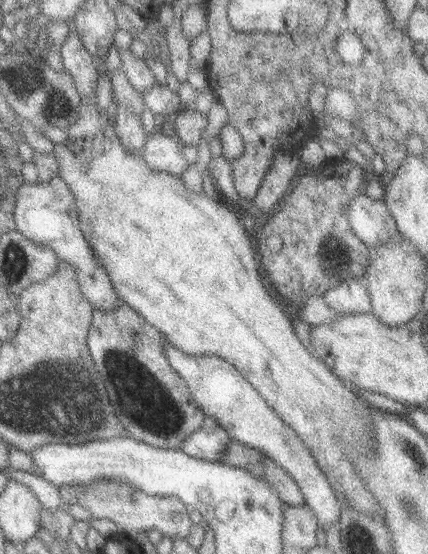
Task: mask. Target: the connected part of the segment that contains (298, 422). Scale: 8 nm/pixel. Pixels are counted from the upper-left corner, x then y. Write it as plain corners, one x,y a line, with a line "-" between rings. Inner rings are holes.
71,28
58,50
62,70
71,76
82,100
75,124
64,129
67,143
54,144
51,157
57,163
57,177
73,196
84,239
93,256
100,260
118,301
159,331
173,348
191,356
216,356
231,364
281,422
299,437
333,492
341,493
352,509
382,520
382,510
356,476
351,459
344,454
345,447
351,447
359,456
372,453
367,405
356,394
351,394
348,385
337,380
319,358
312,357
293,334
289,318
269,296
259,278
261,273
257,274
256,252
247,238
243,218
237,218
241,215
233,212
232,207
221,199
206,197
202,191
194,193
187,190
180,177
147,169
141,154
127,153
115,136
114,128
107,123
106,113
100,116
97,104
94,104
94,90
99,76
90,54

